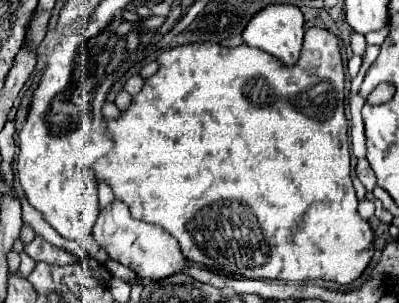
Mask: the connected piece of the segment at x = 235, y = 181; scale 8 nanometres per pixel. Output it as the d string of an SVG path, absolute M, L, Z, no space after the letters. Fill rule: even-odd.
M309 28L305 32L305 42L301 58L295 66L285 66L277 58L263 50L241 44L237 48L225 48L215 42L195 42L165 50L159 54L159 70L145 80L141 92L133 96L127 110L119 114L117 120L105 120L105 134L113 138L113 148L107 156L97 160L91 168L99 182L107 182L117 200L129 206L135 220L159 224L173 238L177 238L181 252L187 260L209 268L217 274L233 274L249 280L331 280L347 286L363 276L365 268L373 258L373 232L367 220L357 214L357 196L349 176L349 140L347 140L347 118L343 110L343 62L337 46L337 38L323 28Z

